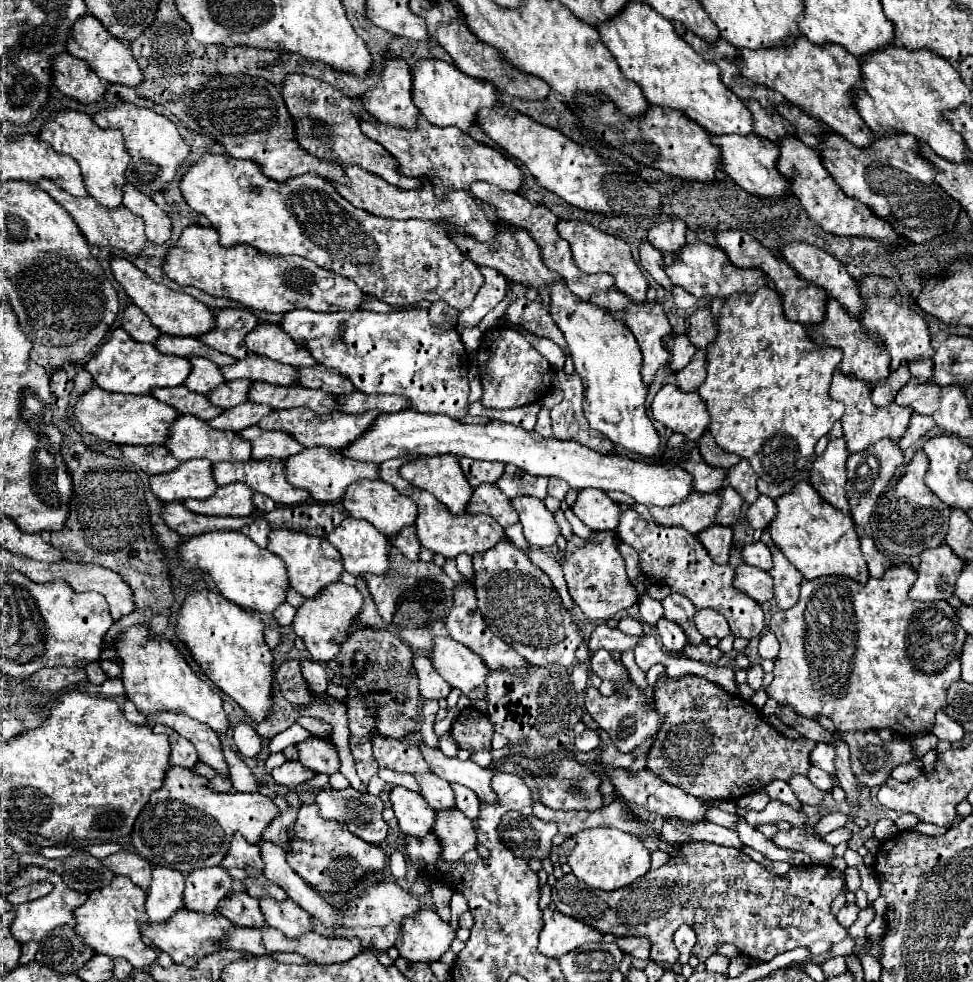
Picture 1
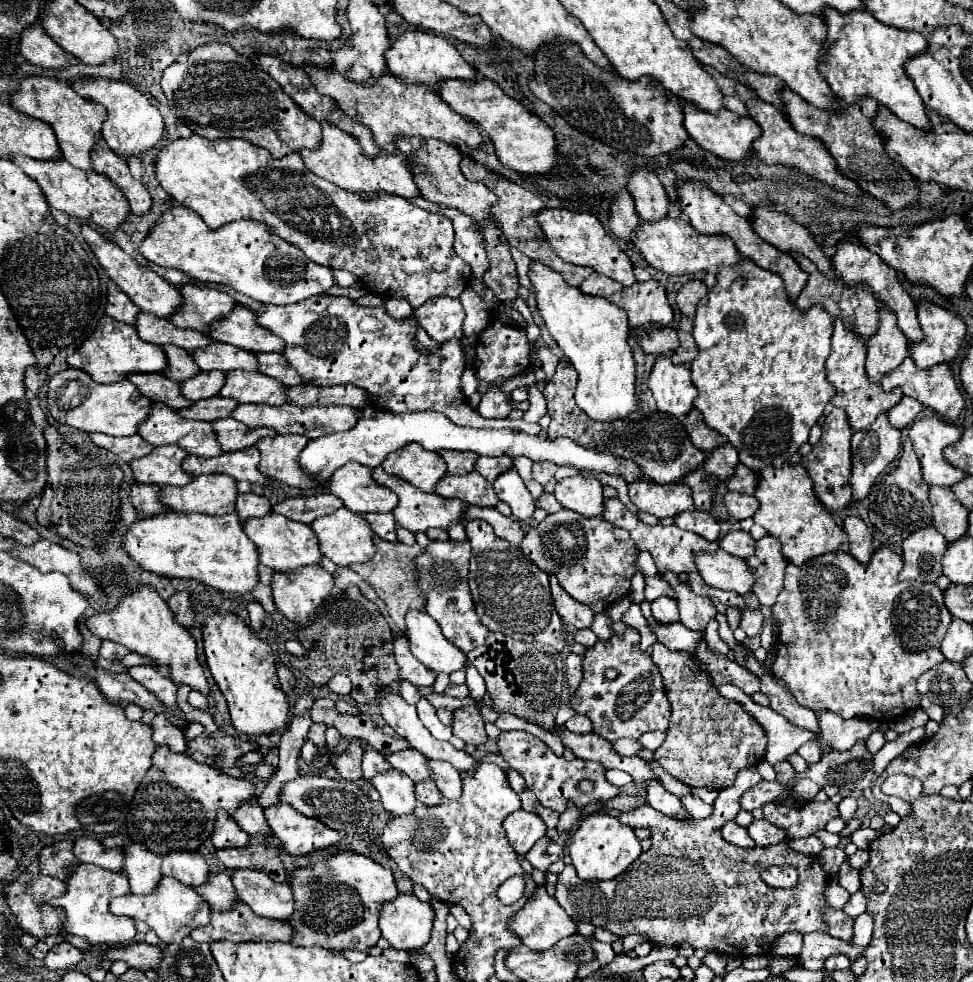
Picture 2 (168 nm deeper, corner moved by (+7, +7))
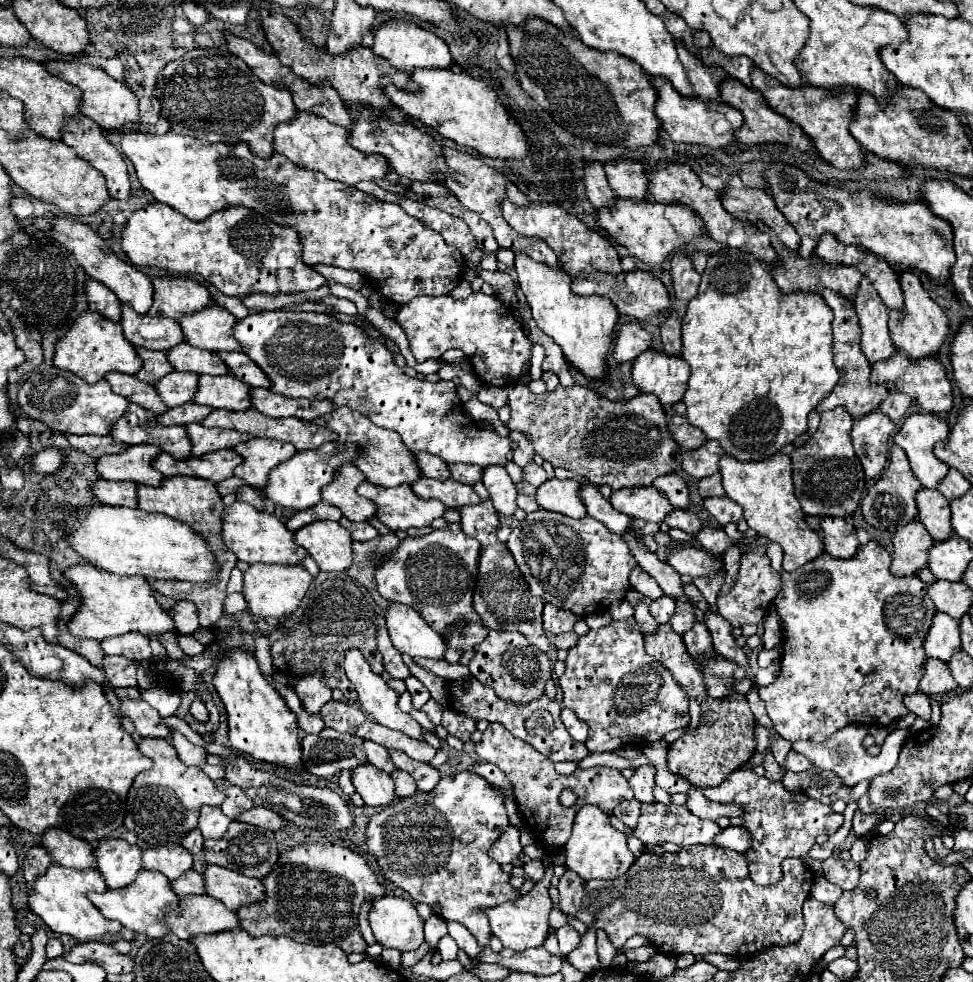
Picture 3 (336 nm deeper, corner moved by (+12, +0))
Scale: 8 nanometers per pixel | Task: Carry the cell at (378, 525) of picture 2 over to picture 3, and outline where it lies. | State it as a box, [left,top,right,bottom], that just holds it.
[340,517,378,541]

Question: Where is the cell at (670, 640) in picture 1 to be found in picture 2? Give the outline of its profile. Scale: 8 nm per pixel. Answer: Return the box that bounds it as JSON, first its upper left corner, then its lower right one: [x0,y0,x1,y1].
[651,596,679,622]

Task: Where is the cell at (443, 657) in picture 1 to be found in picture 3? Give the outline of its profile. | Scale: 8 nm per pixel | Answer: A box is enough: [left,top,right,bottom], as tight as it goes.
[386,603,446,659]

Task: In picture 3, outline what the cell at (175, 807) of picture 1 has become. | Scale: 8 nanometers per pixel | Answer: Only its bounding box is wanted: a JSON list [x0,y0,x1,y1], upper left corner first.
[124,739,224,845]

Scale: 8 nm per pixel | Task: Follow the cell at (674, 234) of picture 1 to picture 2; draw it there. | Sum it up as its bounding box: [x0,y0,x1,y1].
[627,168,667,220]

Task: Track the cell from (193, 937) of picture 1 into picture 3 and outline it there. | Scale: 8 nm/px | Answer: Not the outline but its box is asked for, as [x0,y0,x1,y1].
[88,869,180,939]

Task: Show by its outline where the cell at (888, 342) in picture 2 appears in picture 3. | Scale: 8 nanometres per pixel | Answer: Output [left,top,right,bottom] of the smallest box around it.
[854,277,896,363]

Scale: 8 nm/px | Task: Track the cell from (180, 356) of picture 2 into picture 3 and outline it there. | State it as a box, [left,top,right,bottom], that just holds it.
[136,347,174,385]

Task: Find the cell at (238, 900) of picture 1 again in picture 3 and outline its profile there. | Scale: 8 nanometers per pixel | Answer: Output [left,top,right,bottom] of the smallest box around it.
[172,869,204,899]

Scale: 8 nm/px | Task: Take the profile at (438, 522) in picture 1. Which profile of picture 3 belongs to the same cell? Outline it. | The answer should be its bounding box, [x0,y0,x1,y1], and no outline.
[358,481,446,531]

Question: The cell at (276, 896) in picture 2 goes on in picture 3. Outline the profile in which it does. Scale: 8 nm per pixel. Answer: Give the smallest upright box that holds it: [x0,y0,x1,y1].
[204,865,264,911]

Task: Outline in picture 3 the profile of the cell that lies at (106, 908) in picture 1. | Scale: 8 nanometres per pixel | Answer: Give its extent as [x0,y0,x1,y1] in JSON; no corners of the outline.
[28,865,122,943]

